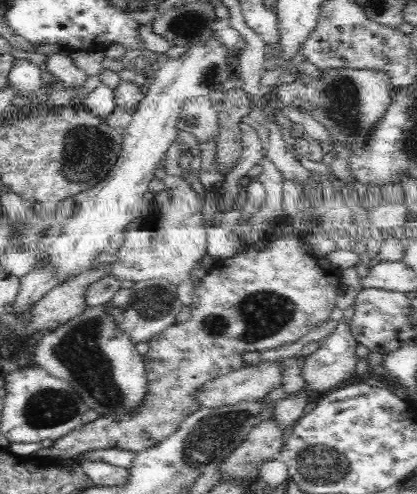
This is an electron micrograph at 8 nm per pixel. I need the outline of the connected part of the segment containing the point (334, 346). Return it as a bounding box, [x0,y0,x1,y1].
[301,319,358,393]

